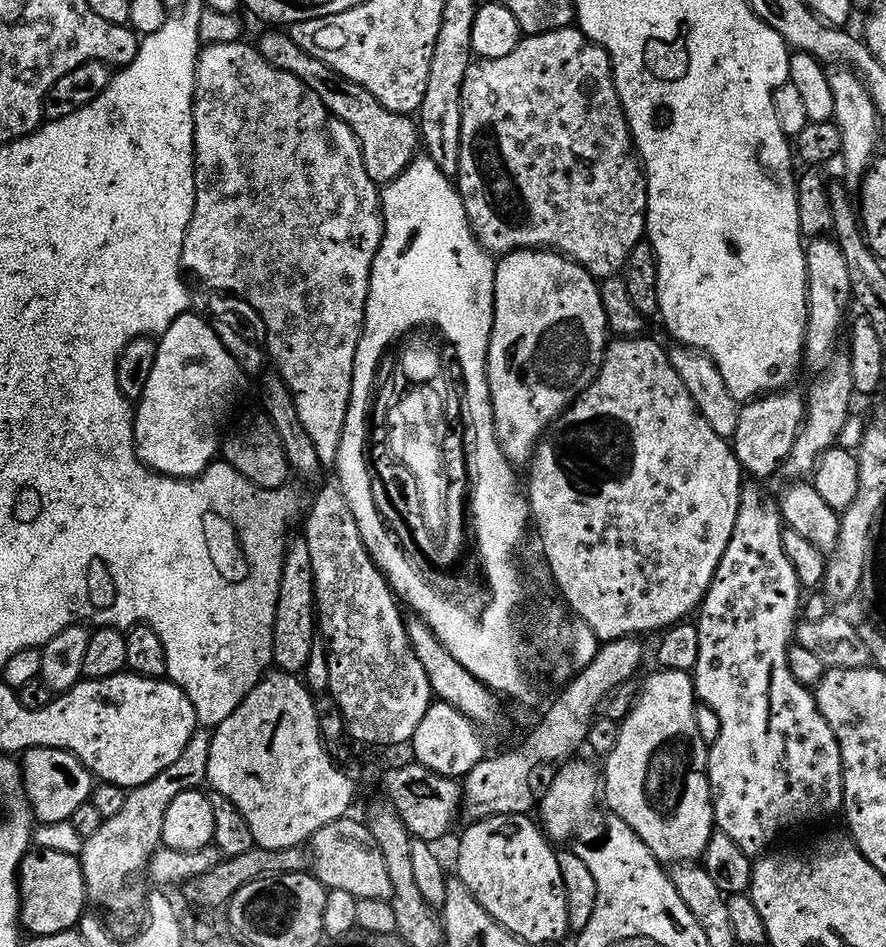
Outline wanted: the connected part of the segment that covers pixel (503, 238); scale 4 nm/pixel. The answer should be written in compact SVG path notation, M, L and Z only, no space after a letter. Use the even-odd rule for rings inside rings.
M579 27L560 28L557 32L529 35L506 58L477 59L466 70L464 92L460 95L460 154L457 159L456 185L466 206L474 235L482 247L493 254L507 254L526 248L557 250L584 266L598 280L619 275L630 254L643 243L648 224L648 181L645 169L632 143L632 132L620 105L616 79L612 77L612 60L603 48L591 43Z

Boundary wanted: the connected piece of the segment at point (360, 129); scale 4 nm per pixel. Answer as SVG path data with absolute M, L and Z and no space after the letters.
M268 31L272 32L266 33L261 38L260 44L258 43L262 58L266 58L270 66L297 76L307 88L314 90L314 94L318 94L318 98L322 98L322 102L335 119L341 120L343 124L347 124L352 129L352 133L364 149L366 170L377 186L387 186L396 177L402 175L417 155L418 128L413 117L400 116L397 112L383 108L362 86L349 80L343 80L334 70L318 62L318 58L306 54L306 50L302 50L293 42L287 31Z

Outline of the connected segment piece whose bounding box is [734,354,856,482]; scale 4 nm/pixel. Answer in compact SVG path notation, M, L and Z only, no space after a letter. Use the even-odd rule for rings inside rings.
M845 354L837 358L832 370L828 371L810 398L808 410L814 422L806 432L798 436L804 418L804 404L794 394L787 392L769 393L749 401L739 411L739 422L734 437L734 451L740 461L741 469L754 475L757 481L764 482L772 475L780 462L791 454L796 460L808 460L823 455L839 439L852 412L850 406L855 397L853 384L852 357Z

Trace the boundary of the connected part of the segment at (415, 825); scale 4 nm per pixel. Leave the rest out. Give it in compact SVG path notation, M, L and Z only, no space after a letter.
M413 763L412 768L399 769L396 772L396 779L394 782L389 782L393 787L393 792L390 795L395 814L404 821L405 826L417 841L429 842L428 840L440 840L452 828L452 819L455 818L456 812L458 816L458 809L462 804L462 788L455 779L447 776L440 776L436 772L429 772L427 768L421 764Z

